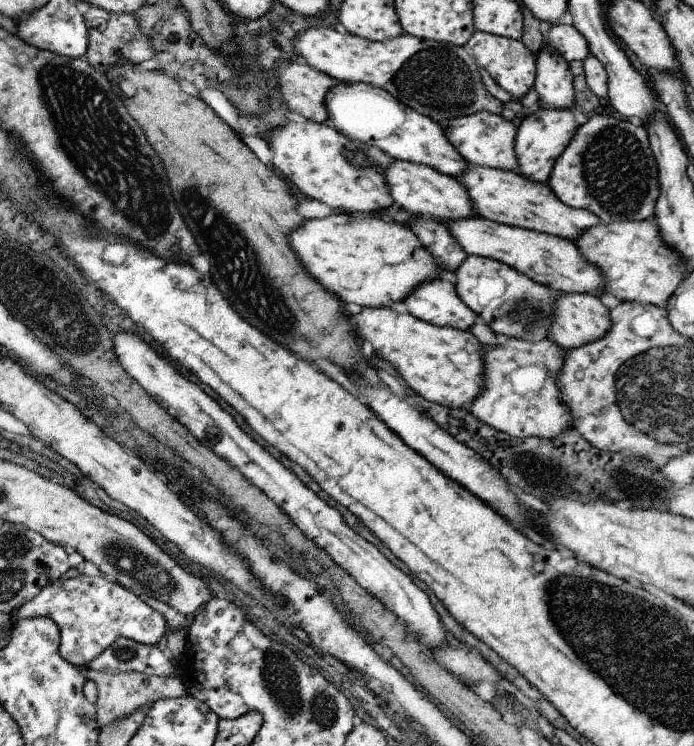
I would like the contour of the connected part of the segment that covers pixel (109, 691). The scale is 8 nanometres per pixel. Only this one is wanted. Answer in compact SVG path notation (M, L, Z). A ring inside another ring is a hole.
M88 668L88 681L92 680L98 688L98 700L96 705L96 718L98 720L98 726L100 729L116 720L122 720L122 718L128 718L130 714L134 714L136 710L144 708L146 704L152 704L158 699L171 699L178 697L186 697L186 686L179 677L158 677L150 676L148 674L142 674L142 672L119 672L119 673L105 673L94 672L94 670Z

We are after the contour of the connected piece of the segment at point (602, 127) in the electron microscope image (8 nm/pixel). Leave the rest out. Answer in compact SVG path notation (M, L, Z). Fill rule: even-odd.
M602 114L592 116L578 127L568 148L556 160L552 174L546 183L564 204L576 209L590 210L604 224L623 220L626 222L653 220L656 212L654 207L660 196L658 166L645 127L635 126L628 120L620 122L616 118L608 118L608 115Z

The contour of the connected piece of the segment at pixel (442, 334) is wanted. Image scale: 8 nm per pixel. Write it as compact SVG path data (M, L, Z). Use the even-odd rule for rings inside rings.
M364 308L360 314L352 314L352 326L356 336L368 340L373 352L388 360L404 382L426 400L452 408L468 407L468 402L482 392L484 345L472 332L436 326L390 308Z

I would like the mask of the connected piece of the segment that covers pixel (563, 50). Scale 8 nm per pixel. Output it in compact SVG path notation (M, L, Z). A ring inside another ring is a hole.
M552 25L546 32L543 42L548 44L552 51L558 52L568 62L583 62L587 56L591 55L588 42L574 28L574 25Z

